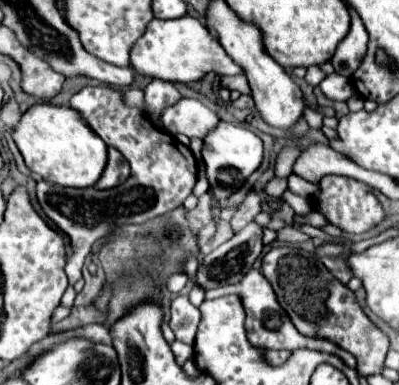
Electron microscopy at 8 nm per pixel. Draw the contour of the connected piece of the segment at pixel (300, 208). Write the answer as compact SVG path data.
M292 193L284 195L284 199L294 207L296 215L308 215L308 199L304 199L304 197L296 197L296 195L292 195Z

